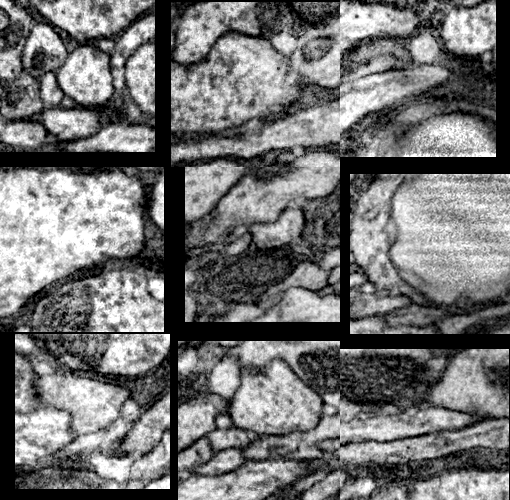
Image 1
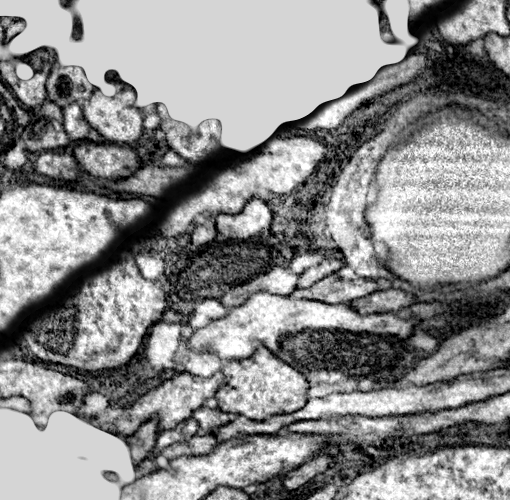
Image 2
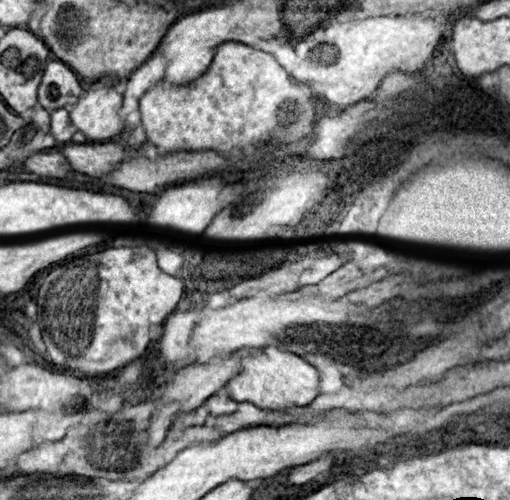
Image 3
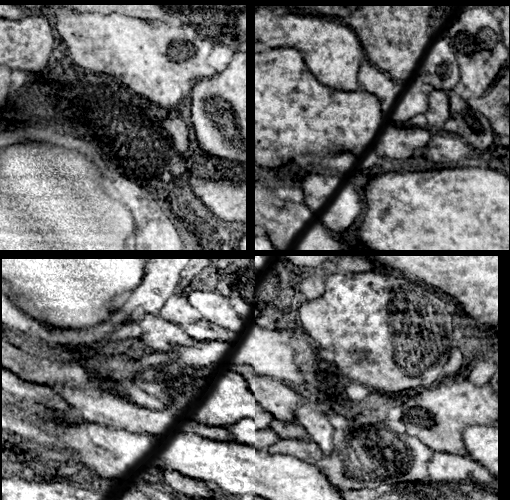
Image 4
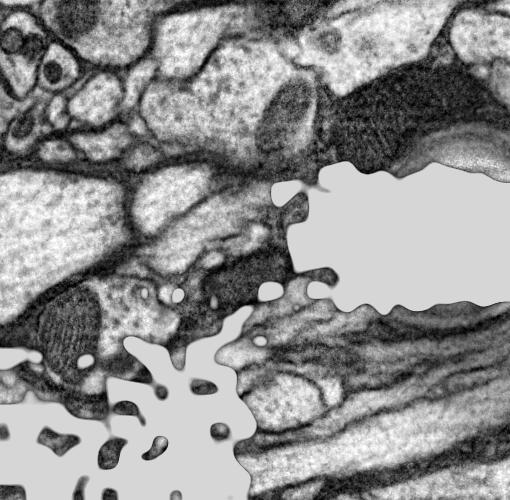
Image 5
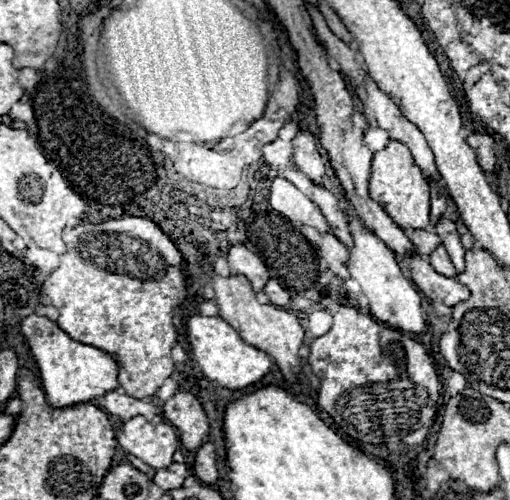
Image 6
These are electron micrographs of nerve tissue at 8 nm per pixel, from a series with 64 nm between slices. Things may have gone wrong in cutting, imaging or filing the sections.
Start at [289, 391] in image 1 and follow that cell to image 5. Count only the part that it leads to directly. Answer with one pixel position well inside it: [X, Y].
[283, 401]

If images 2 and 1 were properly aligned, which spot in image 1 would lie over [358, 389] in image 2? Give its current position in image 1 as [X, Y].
[365, 415]

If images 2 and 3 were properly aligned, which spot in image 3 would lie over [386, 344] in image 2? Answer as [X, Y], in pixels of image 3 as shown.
[393, 333]

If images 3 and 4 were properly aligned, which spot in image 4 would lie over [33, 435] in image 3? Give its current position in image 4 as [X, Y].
[454, 443]

